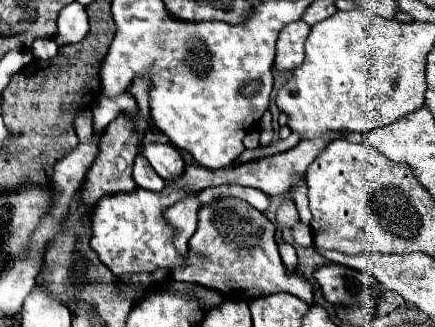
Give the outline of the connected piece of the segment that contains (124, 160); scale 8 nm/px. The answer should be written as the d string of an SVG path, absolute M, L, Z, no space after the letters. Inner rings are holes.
M134 79L128 87L128 93L132 93L132 97L136 97L138 109L140 109L140 121L128 121L128 117L118 117L116 121L112 121L106 129L104 135L100 139L98 145L98 155L86 175L86 183L84 189L80 193L80 201L84 203L86 211L90 211L96 201L104 195L112 195L112 193L128 193L134 191L136 183L132 181L132 165L140 147L140 139L142 135L148 131L148 117L150 117L150 103L148 103L148 93L150 93L150 81L148 79Z

